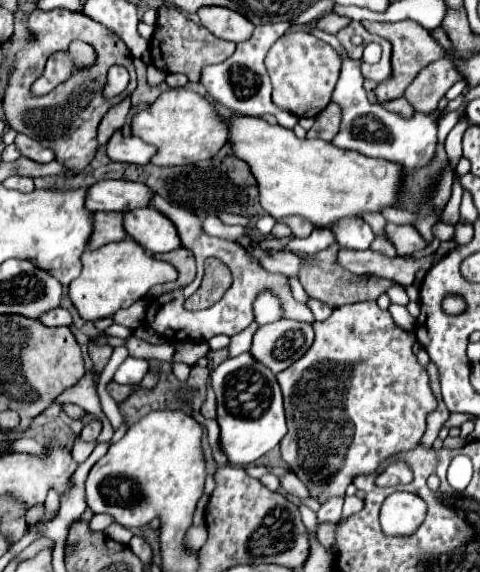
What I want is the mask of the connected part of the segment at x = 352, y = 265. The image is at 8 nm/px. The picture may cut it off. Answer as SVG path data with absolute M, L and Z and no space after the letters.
M340 248L338 258L336 258L336 262L352 274L358 274L358 276L370 274L370 276L388 278L406 288L412 284L416 270L420 270L420 268L428 270L438 260L440 260L438 254L428 254L420 260L410 260L410 258L402 258L402 256L388 258L388 256L382 256L372 250L348 250L348 248Z

